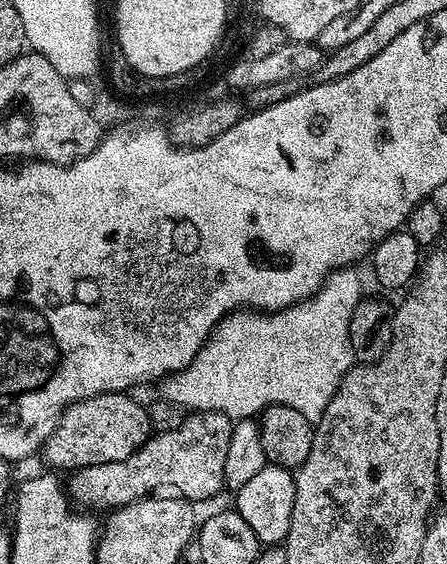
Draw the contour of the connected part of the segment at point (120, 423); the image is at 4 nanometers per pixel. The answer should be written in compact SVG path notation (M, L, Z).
M115 392L113 394L94 394L91 398L81 398L67 406L65 412L60 416L58 427L55 428L42 445L41 457L46 457L47 467L55 471L73 472L91 466L92 464L108 464L116 460L128 460L132 452L139 450L152 436L150 425L150 411L145 405L141 406L131 395L126 392Z

